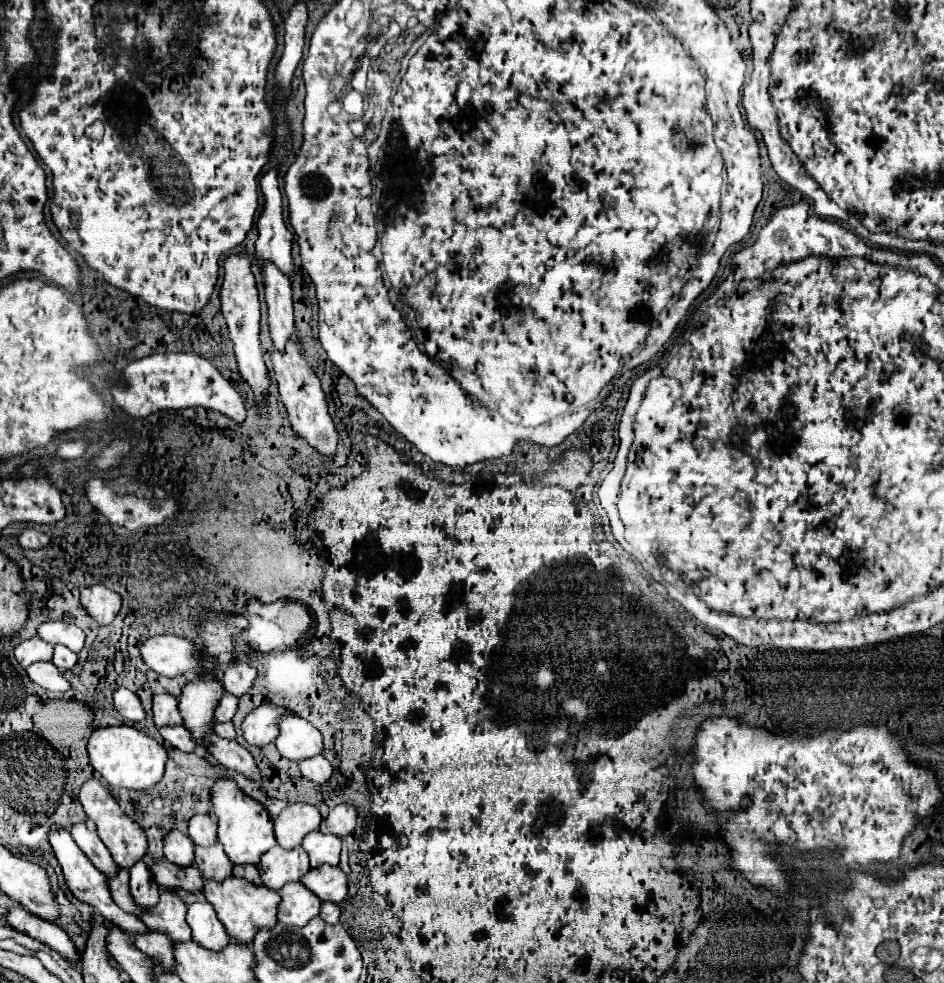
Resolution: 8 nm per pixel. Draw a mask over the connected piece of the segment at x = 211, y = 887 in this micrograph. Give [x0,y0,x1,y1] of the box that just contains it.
[203,876,281,944]

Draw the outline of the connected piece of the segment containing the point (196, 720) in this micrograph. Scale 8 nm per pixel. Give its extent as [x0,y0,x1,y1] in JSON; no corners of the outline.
[179,674,223,746]

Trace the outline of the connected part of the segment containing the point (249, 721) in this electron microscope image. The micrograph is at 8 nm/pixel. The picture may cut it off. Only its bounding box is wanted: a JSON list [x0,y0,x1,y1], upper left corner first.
[243,704,283,746]

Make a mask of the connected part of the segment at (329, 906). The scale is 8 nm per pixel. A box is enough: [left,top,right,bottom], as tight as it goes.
[319,902,341,924]

